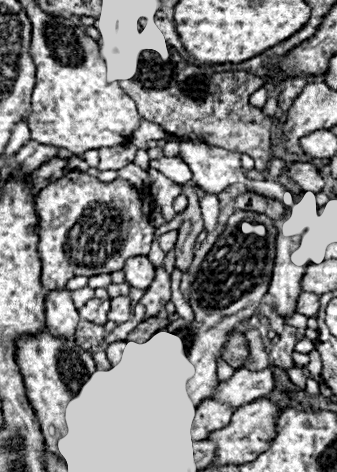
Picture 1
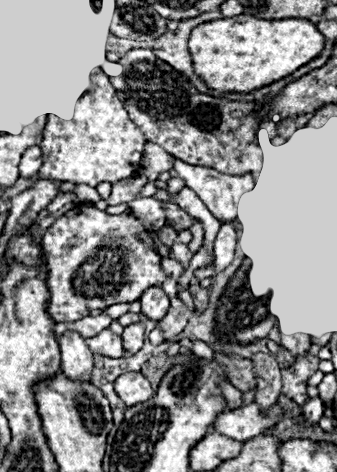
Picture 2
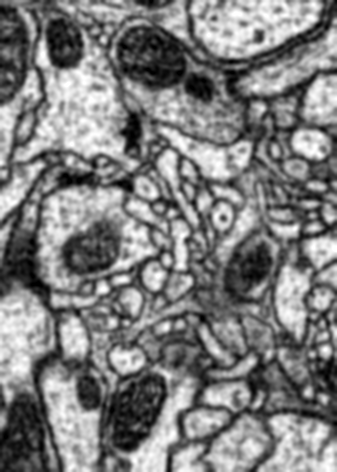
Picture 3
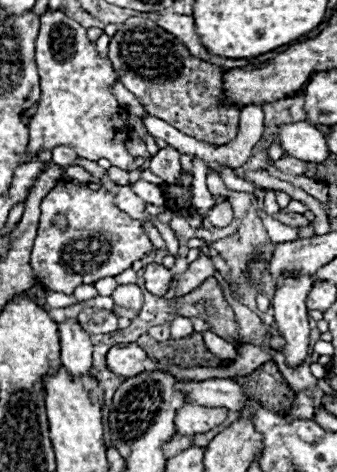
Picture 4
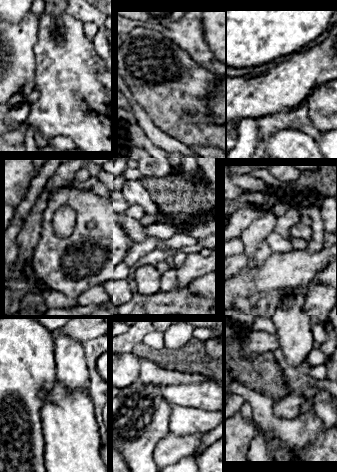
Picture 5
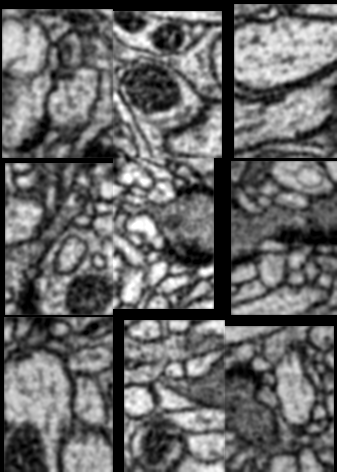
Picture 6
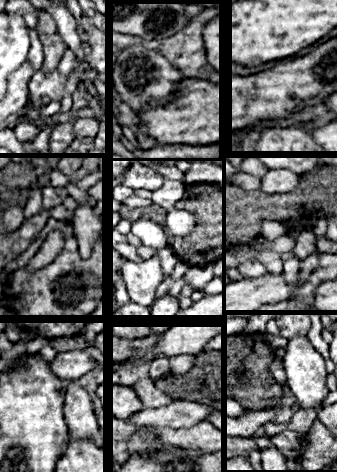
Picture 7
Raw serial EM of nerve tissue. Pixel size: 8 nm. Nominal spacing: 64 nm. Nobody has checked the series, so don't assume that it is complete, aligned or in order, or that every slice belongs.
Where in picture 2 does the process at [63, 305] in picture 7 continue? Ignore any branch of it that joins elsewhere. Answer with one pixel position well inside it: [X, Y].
[94, 260]

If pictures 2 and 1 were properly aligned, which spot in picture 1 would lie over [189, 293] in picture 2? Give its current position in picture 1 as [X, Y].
[177, 262]

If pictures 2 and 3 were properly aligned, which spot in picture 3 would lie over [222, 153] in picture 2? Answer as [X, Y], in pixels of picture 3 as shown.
[218, 124]

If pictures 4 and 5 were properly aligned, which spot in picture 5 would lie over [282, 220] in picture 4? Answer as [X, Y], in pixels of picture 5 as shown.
[281, 228]

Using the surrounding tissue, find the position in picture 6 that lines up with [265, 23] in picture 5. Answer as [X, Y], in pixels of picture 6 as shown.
[283, 48]

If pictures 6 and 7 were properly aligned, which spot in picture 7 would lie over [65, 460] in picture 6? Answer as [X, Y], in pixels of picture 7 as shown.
[59, 461]

